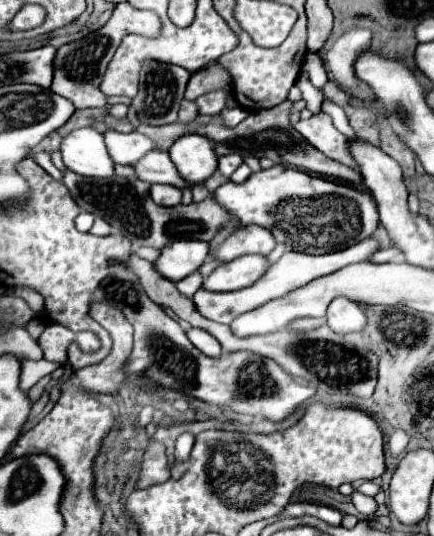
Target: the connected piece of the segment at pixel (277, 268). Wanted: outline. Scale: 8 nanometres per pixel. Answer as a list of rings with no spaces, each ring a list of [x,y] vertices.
[[[365,238],[345,250],[337,250],[337,252],[331,252],[331,254],[323,254],[323,256],[311,256],[311,254],[301,254],[301,252],[287,252],[283,254],[275,264],[271,264],[271,268],[249,288],[243,288],[243,290],[235,290],[235,292],[209,292],[209,290],[199,290],[195,296],[193,296],[193,302],[197,306],[197,310],[213,320],[213,322],[221,322],[221,324],[231,324],[237,314],[243,314],[243,312],[249,312],[269,300],[275,300],[299,286],[305,286],[307,282],[315,280],[315,278],[321,278],[325,274],[331,274],[331,272],[337,272],[341,268],[345,268],[347,264],[353,264],[353,262],[367,262],[375,252],[379,250],[379,240],[377,238]]]

